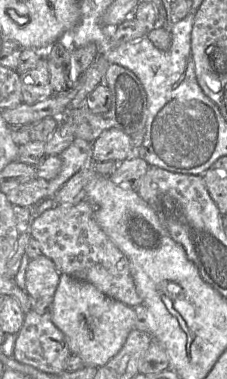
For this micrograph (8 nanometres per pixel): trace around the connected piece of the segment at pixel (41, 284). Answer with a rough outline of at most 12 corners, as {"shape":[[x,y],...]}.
{"shape":[[44,255],[29,260],[25,283],[34,300],[52,297],[60,272]]}

